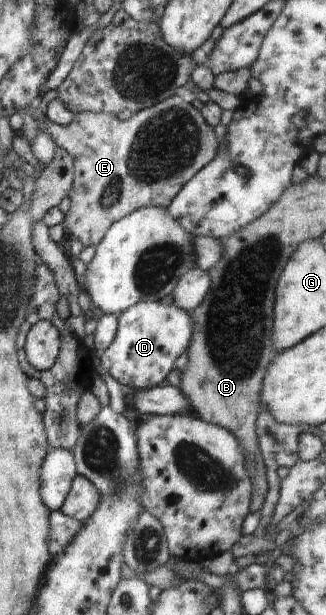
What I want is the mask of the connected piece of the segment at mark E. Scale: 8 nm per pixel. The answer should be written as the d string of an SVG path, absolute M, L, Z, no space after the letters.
M177 95L170 96L170 98L166 98L153 106L144 108L143 110L132 114L124 121L122 121L115 113L108 113L107 111L99 111L98 113L81 111L75 114L76 117L67 125L58 125L47 118L41 124L41 130L53 139L55 145L66 150L75 163L74 179L67 196L69 197L69 200L71 200L71 204L64 216L63 226L73 239L77 239L83 244L84 248L87 246L97 246L105 236L109 226L114 222L121 220L124 216L127 216L131 211L146 207L147 205L154 207L168 207L173 198L177 196L177 193L185 186L185 183L190 178L193 178L193 176L195 176L195 174L197 174L204 166L207 166L218 153L219 142L217 136L215 136L214 127L203 118L200 111L193 107L191 103L185 102L185 100Z

